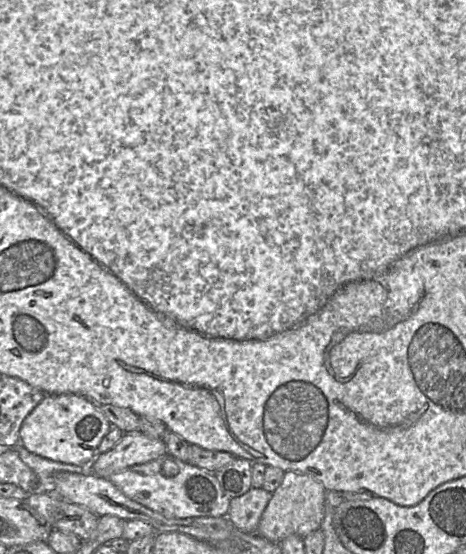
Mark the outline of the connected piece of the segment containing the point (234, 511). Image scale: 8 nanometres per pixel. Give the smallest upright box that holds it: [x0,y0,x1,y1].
[227,487,271,534]

